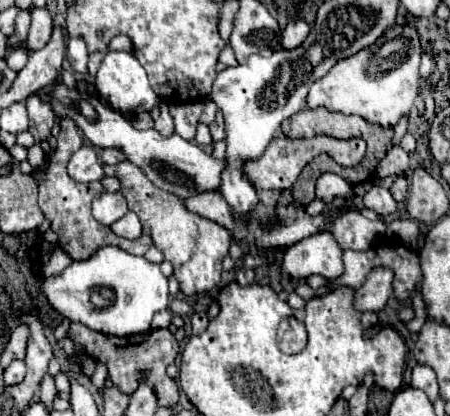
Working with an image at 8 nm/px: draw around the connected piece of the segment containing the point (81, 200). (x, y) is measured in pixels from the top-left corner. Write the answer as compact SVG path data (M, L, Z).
M63 118L59 122L59 128L61 130L57 136L57 148L49 156L49 164L43 174L43 180L39 180L39 208L41 208L43 216L51 222L51 230L57 234L59 248L63 248L73 260L85 260L85 256L91 256L93 248L101 248L101 244L117 244L119 248L125 248L127 252L133 252L135 256L143 256L147 252L147 248L151 246L149 234L143 234L137 240L127 240L127 238L117 236L109 226L99 224L91 216L91 202L97 194L105 192L105 188L100 181L83 184L75 182L67 176L67 162L69 162L71 154L83 146L83 140L81 140L79 128L75 126L73 120Z

